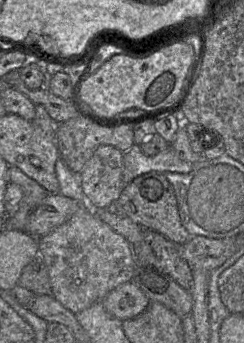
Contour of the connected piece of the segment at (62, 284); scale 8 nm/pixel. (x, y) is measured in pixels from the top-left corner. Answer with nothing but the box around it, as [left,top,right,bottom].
[38,206,136,314]

